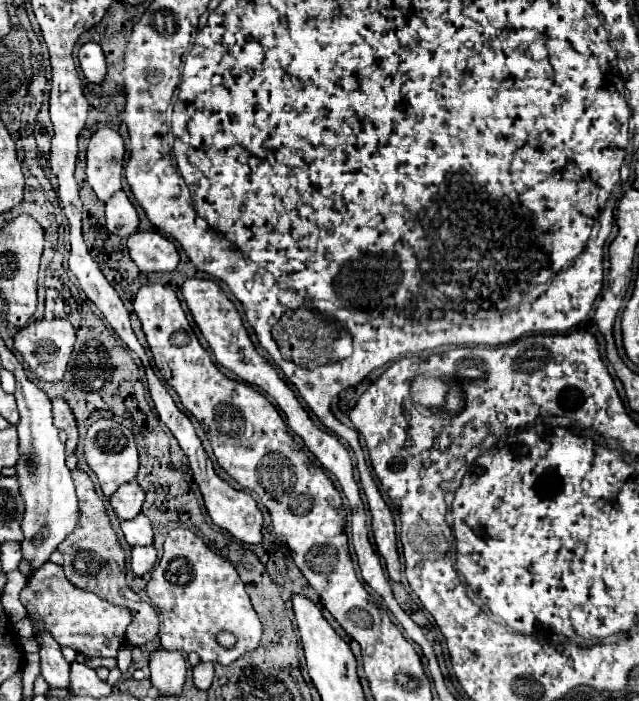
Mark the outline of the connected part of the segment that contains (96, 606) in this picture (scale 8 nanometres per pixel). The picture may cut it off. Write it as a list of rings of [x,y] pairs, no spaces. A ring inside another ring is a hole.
[[[47,562],[39,568],[27,586],[21,590],[21,602],[31,616],[43,620],[43,626],[53,634],[59,646],[69,646],[85,656],[103,656],[117,658],[119,648],[123,646],[125,628],[131,622],[131,612],[121,606],[113,606],[93,592],[75,588],[63,574],[59,564]]]

